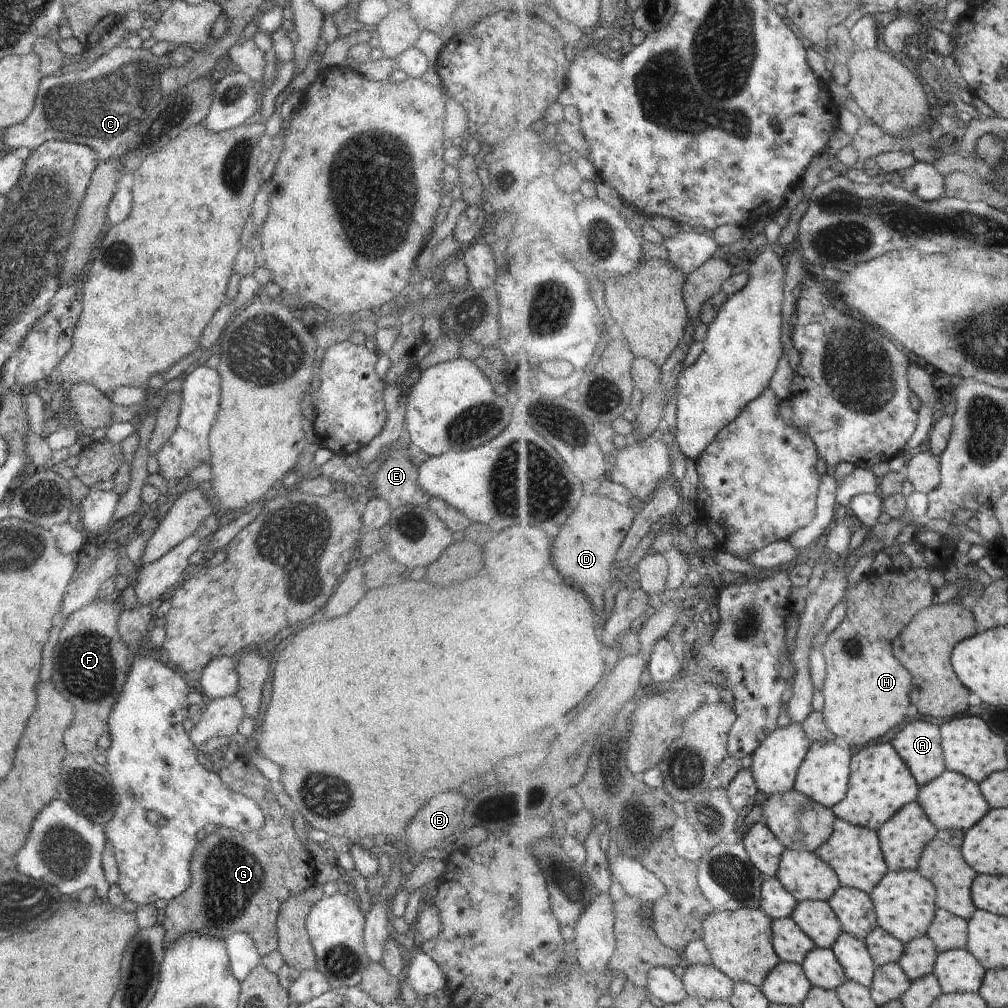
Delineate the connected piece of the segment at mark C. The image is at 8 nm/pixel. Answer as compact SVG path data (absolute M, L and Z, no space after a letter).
M116 45L109 53L101 56L86 69L43 76L39 82L33 112L24 123L8 127L1 133L3 142L14 151L21 146L34 150L42 142L67 140L84 143L93 148L99 156L99 162L113 156L118 146L130 140L142 140L146 128L154 122L156 108L162 100L160 94L160 73L164 70L160 60L150 49L122 47Z

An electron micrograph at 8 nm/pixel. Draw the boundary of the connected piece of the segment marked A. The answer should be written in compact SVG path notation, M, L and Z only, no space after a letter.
M916 720L895 736L892 743L922 787L934 783L948 769L943 729L938 724Z

